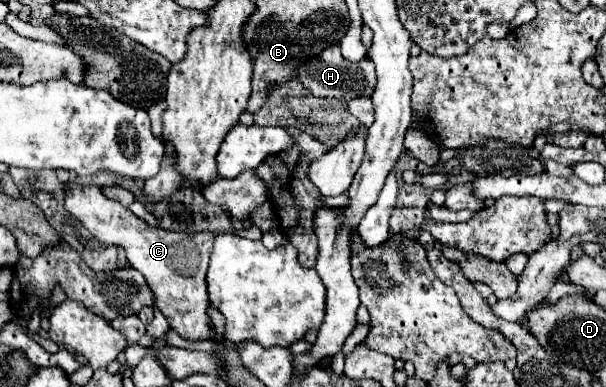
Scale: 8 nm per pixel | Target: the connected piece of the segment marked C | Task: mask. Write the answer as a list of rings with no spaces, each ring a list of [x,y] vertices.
[[[68,183],[64,191],[64,209],[100,243],[122,245],[126,249],[128,263],[144,275],[154,295],[154,307],[168,319],[170,329],[188,341],[212,339],[214,329],[208,317],[210,299],[206,289],[206,269],[214,245],[212,233],[176,233],[150,227],[130,209],[108,199],[102,187],[96,185]]]

